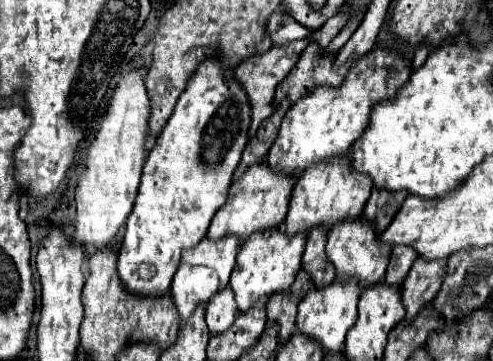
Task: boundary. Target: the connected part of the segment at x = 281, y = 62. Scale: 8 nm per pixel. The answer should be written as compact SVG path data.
M309 37L297 39L297 41L289 41L285 45L273 45L265 55L251 57L249 61L241 61L241 65L235 67L233 75L243 85L243 89L247 91L247 95L251 99L251 111L253 111L253 121L251 121L251 129L249 129L251 137L255 135L257 127L261 125L261 121L265 121L275 111L275 87L277 87L279 81L283 81L287 77L287 73L297 63L301 51L307 45L309 45Z

